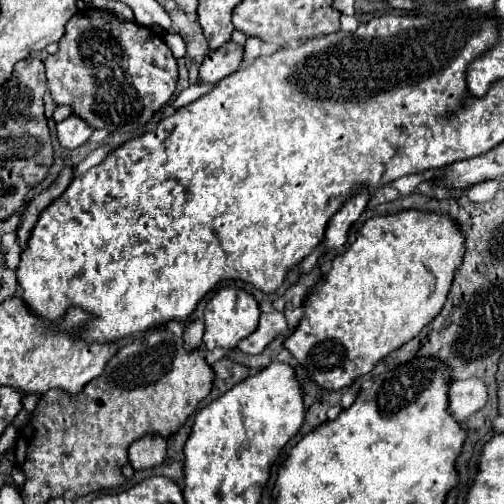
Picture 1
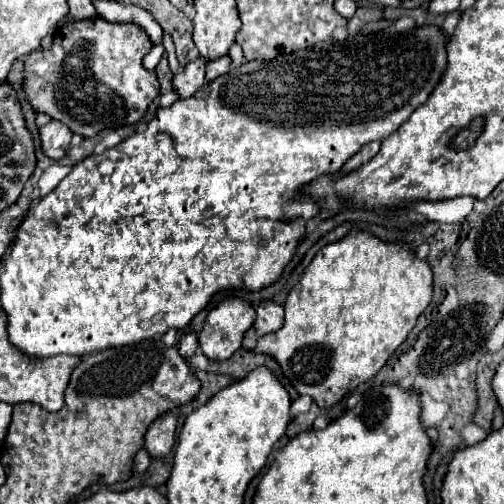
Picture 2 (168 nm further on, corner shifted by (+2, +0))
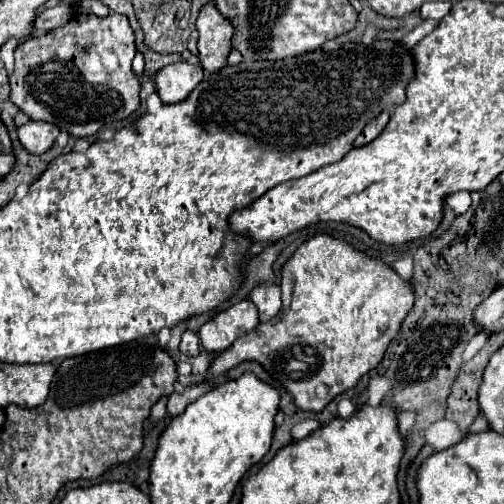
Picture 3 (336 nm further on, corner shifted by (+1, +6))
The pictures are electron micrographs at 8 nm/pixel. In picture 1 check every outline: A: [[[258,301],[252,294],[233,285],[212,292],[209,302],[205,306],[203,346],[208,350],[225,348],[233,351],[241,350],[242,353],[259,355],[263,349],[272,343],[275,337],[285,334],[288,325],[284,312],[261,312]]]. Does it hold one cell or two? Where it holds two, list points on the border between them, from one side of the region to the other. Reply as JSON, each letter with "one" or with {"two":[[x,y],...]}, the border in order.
{"A":{"two":[[262,312],[259,315],[256,328],[236,345],[237,348]]}}

